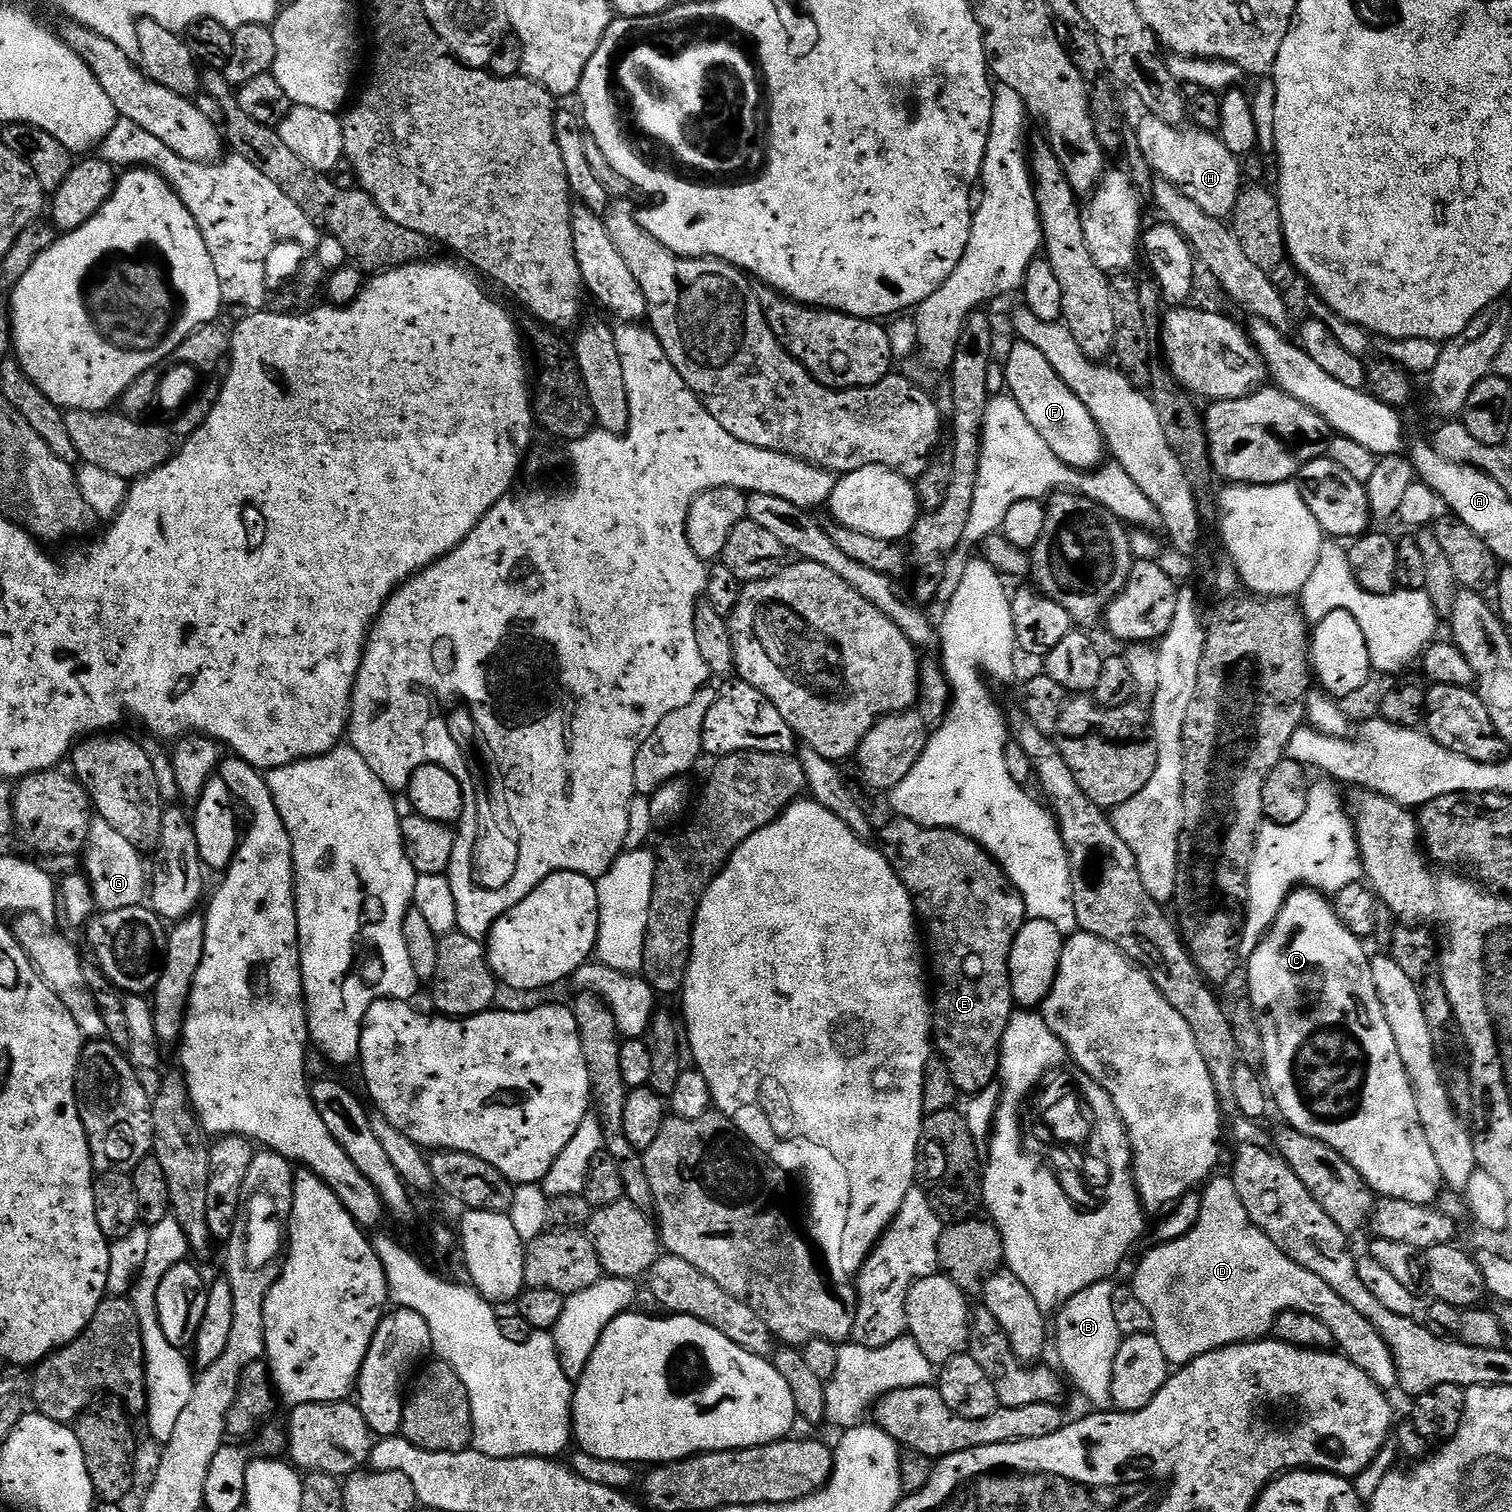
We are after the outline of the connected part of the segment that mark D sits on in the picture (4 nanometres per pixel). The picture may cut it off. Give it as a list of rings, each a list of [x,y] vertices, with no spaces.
[[[1216,1174],[1207,1181],[1200,1198],[1198,1222],[1182,1238],[1157,1243],[1140,1260],[1136,1273],[1132,1276],[1130,1287],[1132,1293],[1146,1306],[1152,1319],[1151,1335],[1158,1338],[1158,1346],[1162,1346],[1162,1354],[1170,1363],[1185,1365],[1202,1354],[1210,1354],[1219,1348],[1231,1344],[1251,1344],[1254,1340],[1263,1340],[1269,1335],[1278,1318],[1278,1314],[1298,1310],[1306,1314],[1314,1314],[1326,1326],[1330,1326],[1330,1334],[1336,1339],[1335,1347],[1347,1356],[1358,1370],[1368,1375],[1379,1388],[1392,1390],[1397,1387],[1396,1363],[1386,1346],[1386,1342],[1378,1334],[1354,1306],[1342,1302],[1322,1278],[1310,1274],[1298,1262],[1286,1258],[1254,1222],[1246,1214],[1246,1206],[1242,1206],[1242,1198],[1238,1198],[1238,1190],[1234,1190],[1234,1182],[1227,1175]]]

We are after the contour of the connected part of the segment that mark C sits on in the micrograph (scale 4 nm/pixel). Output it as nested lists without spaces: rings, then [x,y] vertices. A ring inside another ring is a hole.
[[[1301,887],[1299,890],[1289,896],[1287,902],[1282,906],[1282,910],[1278,914],[1278,918],[1272,923],[1267,934],[1264,935],[1263,940],[1254,950],[1252,956],[1247,957],[1246,968],[1248,964],[1248,992],[1247,995],[1252,1001],[1252,1008],[1256,1011],[1256,1021],[1262,1030],[1262,1046],[1264,1047],[1264,1067],[1262,1069],[1263,1075],[1266,1077],[1266,1087],[1270,1093],[1271,1099],[1280,1107],[1280,1112],[1284,1115],[1283,1123],[1289,1128],[1298,1130],[1302,1134],[1306,1134],[1310,1138],[1314,1138],[1318,1142],[1326,1142],[1326,1146],[1333,1148],[1338,1154],[1342,1154],[1342,1158],[1346,1158],[1346,1162],[1350,1162],[1358,1170],[1358,1174],[1362,1174],[1362,1178],[1368,1183],[1369,1188],[1377,1197],[1389,1196],[1390,1198],[1402,1198],[1406,1202],[1414,1202],[1415,1204],[1427,1204],[1429,1206],[1437,1203],[1440,1192],[1442,1193],[1442,1181],[1440,1178],[1440,1171],[1438,1170],[1438,1162],[1434,1158],[1433,1152],[1430,1150],[1430,1142],[1426,1142],[1426,1134],[1422,1130],[1422,1122],[1418,1122],[1418,1110],[1414,1102],[1414,1090],[1410,1086],[1410,1078],[1406,1074],[1406,1066],[1402,1066],[1402,1057],[1398,1054],[1398,1045],[1394,1042],[1394,1034],[1390,1034],[1390,1022],[1386,1022],[1386,1014],[1382,1002],[1378,998],[1378,990],[1374,982],[1374,974],[1372,973],[1372,961],[1370,959],[1370,952],[1363,948],[1361,937],[1350,934],[1350,930],[1346,930],[1346,926],[1342,926],[1342,922],[1338,922],[1336,911],[1333,910],[1327,895],[1321,894],[1311,888]]]

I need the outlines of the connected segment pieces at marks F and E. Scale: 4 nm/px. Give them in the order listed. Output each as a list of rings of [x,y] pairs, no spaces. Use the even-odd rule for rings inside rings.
[[[1023,342],[1013,345],[1008,352],[1008,361],[1002,364],[1007,395],[1022,406],[1022,414],[1026,414],[1030,426],[1034,426],[1034,430],[1046,438],[1046,446],[1050,446],[1050,450],[1054,450],[1054,454],[1058,454],[1066,466],[1081,470],[1101,467],[1106,449],[1094,418],[1090,418],[1090,410],[1078,402],[1070,386],[1066,386],[1066,382],[1054,374],[1054,366],[1046,362],[1046,357],[1035,346]]]
[[[893,818],[886,827],[879,829],[878,847],[884,856],[890,862],[890,866],[900,877],[901,882],[906,886],[906,890],[912,896],[912,905],[916,908],[916,919],[919,927],[924,929],[923,939],[926,941],[926,952],[930,957],[930,976],[934,981],[934,993],[932,996],[933,1014],[932,1014],[932,1038],[934,1041],[934,1052],[942,1062],[946,1064],[947,1070],[950,1070],[950,1078],[953,1079],[954,1086],[960,1094],[971,1098],[977,1092],[985,1092],[991,1084],[997,1083],[998,1073],[1000,1071],[1000,1043],[1006,1034],[1006,1026],[1010,1022],[1014,1011],[1014,1001],[1012,998],[1012,987],[1010,986],[1010,950],[1014,946],[1014,938],[1018,938],[1018,930],[1022,930],[1026,919],[1024,910],[1024,899],[1020,896],[1020,891],[1008,881],[1008,875],[1000,869],[999,864],[993,860],[990,853],[980,844],[968,836],[963,836],[961,832],[955,832],[949,828],[923,828],[921,824],[915,824],[909,820]]]

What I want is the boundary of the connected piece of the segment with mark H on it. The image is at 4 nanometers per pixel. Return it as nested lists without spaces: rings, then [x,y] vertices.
[[[1144,114],[1141,117],[1140,125],[1136,124],[1134,129],[1138,136],[1141,152],[1153,173],[1161,180],[1169,180],[1179,192],[1186,194],[1186,198],[1190,198],[1190,202],[1194,202],[1194,206],[1206,210],[1206,214],[1227,221],[1238,202],[1238,194],[1242,187],[1242,181],[1240,181],[1241,161],[1237,156],[1230,154],[1230,150],[1226,150],[1226,146],[1215,132],[1204,132],[1195,126],[1184,127],[1167,124],[1157,116]]]

